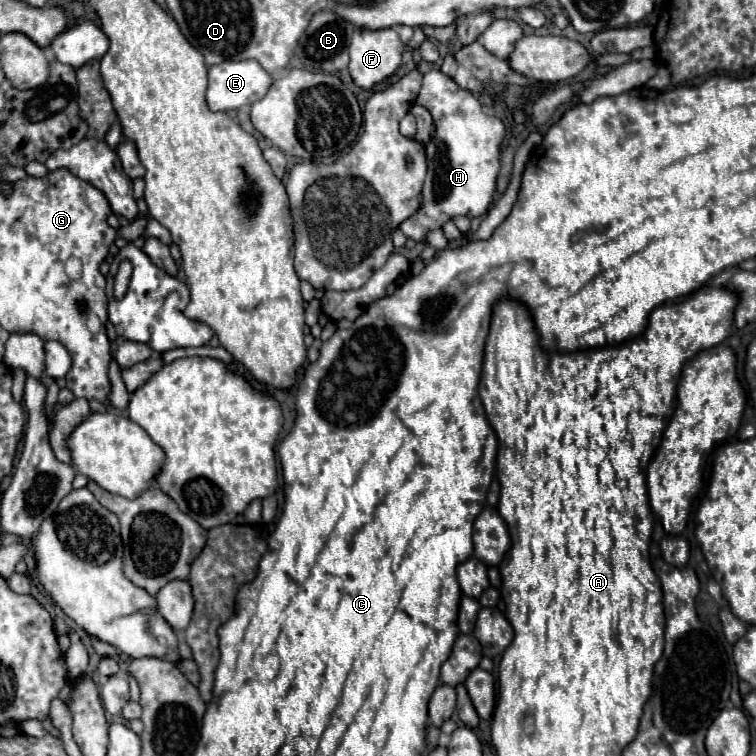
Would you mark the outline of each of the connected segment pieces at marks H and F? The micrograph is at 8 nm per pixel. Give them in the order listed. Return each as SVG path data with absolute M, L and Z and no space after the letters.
M439 69L429 71L423 77L421 91L415 99L417 105L423 105L435 123L435 135L425 145L429 171L423 185L423 199L409 219L405 219L399 229L405 237L423 243L427 233L443 227L455 217L483 217L491 205L495 193L495 179L499 173L499 147L505 137L505 125L483 111L479 99L455 85L451 77Z
M393 29L355 31L351 39L351 61L349 61L349 73L353 77L353 83L357 87L371 89L375 83L381 83L383 79L395 73L395 69L401 65L401 55L403 55L403 43Z

